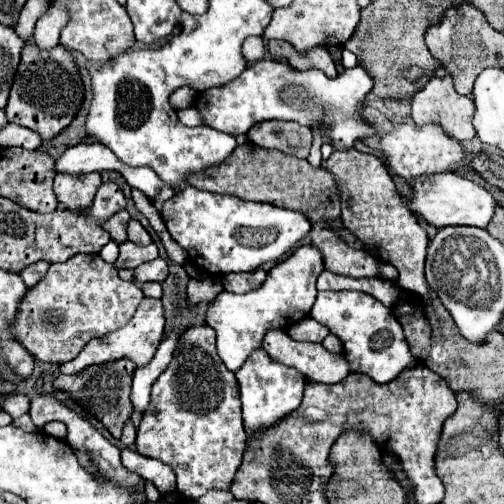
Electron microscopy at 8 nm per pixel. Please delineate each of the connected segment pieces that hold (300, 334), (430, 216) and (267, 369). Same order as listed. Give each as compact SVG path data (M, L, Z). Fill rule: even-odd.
M306 318L302 322L296 322L288 334L294 340L302 340L302 342L322 342L328 336L328 330L324 326L320 326L314 318Z
M454 172L430 176L430 180L416 180L412 190L414 190L414 198L412 200L402 198L404 204L412 212L418 212L428 224L432 224L436 228L442 228L442 226L448 226L448 224L486 228L488 222L492 220L494 208L498 204L486 188L482 188L482 186L478 186L478 184L458 176Z
M260 348L260 352L254 352L244 366L236 372L236 380L240 386L240 398L242 398L242 420L248 434L248 440L254 440L268 428L276 426L284 416L298 410L306 386L306 376L302 376L296 368L282 366L280 362L270 360L270 356Z

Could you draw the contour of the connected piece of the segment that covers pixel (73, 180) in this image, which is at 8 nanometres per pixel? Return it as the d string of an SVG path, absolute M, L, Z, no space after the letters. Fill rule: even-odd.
M58 174L54 178L54 192L58 202L64 204L68 210L84 210L92 196L96 194L98 186L102 184L100 174Z

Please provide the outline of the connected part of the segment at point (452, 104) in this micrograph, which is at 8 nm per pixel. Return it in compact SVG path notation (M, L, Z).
M450 74L446 76L434 76L414 98L412 98L412 118L416 124L426 122L438 122L450 136L454 136L458 142L472 140L476 136L476 130L472 126L474 118L474 102L468 96L462 96L454 88L454 78Z

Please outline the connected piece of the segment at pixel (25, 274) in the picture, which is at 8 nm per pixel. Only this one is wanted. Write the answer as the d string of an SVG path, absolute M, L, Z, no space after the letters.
M40 260L40 262L30 264L28 268L24 268L20 276L22 276L22 280L24 280L24 284L26 284L26 286L34 286L34 284L38 284L38 282L46 276L48 268L50 268L50 262Z

